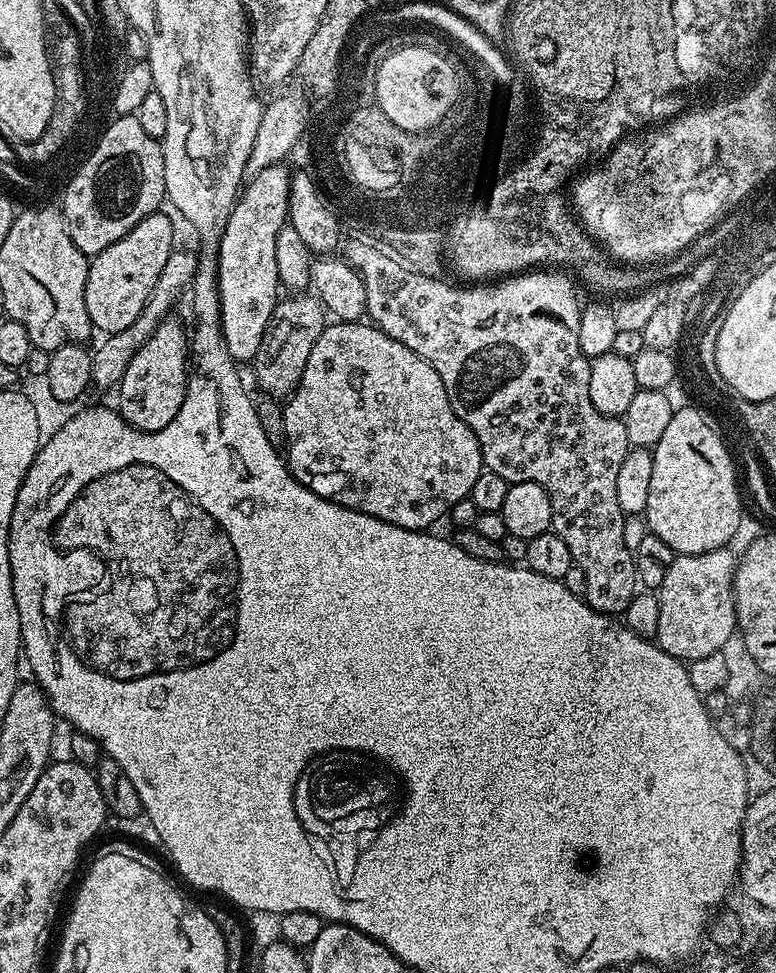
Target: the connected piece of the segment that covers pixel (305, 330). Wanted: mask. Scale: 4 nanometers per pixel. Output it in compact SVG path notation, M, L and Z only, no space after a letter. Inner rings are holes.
M288 294L288 297L277 299L270 314L270 322L262 334L262 342L256 351L255 360L250 368L256 371L256 384L268 396L287 398L298 386L302 370L306 370L306 361L310 359L310 350L326 326L326 311L315 295Z

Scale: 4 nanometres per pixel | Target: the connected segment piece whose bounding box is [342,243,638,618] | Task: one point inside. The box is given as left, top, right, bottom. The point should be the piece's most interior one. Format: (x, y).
(509, 356)

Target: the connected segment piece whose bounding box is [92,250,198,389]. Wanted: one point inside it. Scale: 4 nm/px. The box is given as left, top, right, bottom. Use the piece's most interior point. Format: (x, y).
(109, 362)

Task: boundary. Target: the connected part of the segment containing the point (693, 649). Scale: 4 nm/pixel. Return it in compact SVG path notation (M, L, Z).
M725 546L706 554L676 556L658 589L658 630L654 642L675 660L691 662L722 652L726 638L734 634L736 603L732 577L736 575L737 553Z

